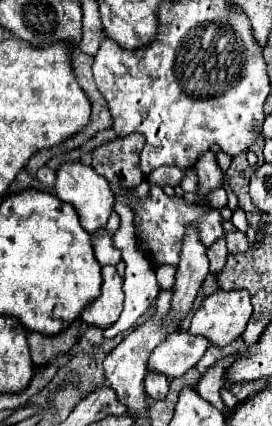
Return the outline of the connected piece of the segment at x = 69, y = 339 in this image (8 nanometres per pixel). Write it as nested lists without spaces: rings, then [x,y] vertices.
[[[75,321],[69,329],[65,329],[63,333],[55,337],[45,337],[41,333],[29,333],[27,341],[29,341],[33,363],[37,367],[45,367],[51,361],[55,361],[57,355],[69,353],[81,335],[79,331],[81,331],[81,321]]]

